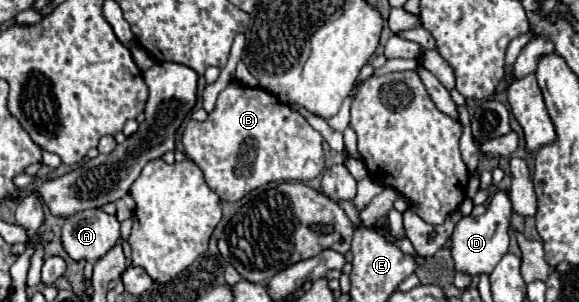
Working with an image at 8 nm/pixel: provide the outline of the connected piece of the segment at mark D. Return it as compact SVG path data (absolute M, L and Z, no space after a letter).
M499 191L491 197L485 215L461 217L451 235L451 257L455 271L467 273L471 277L491 273L491 269L495 269L495 265L503 259L509 247L509 225L511 225L509 217L511 217L511 199L505 191Z

